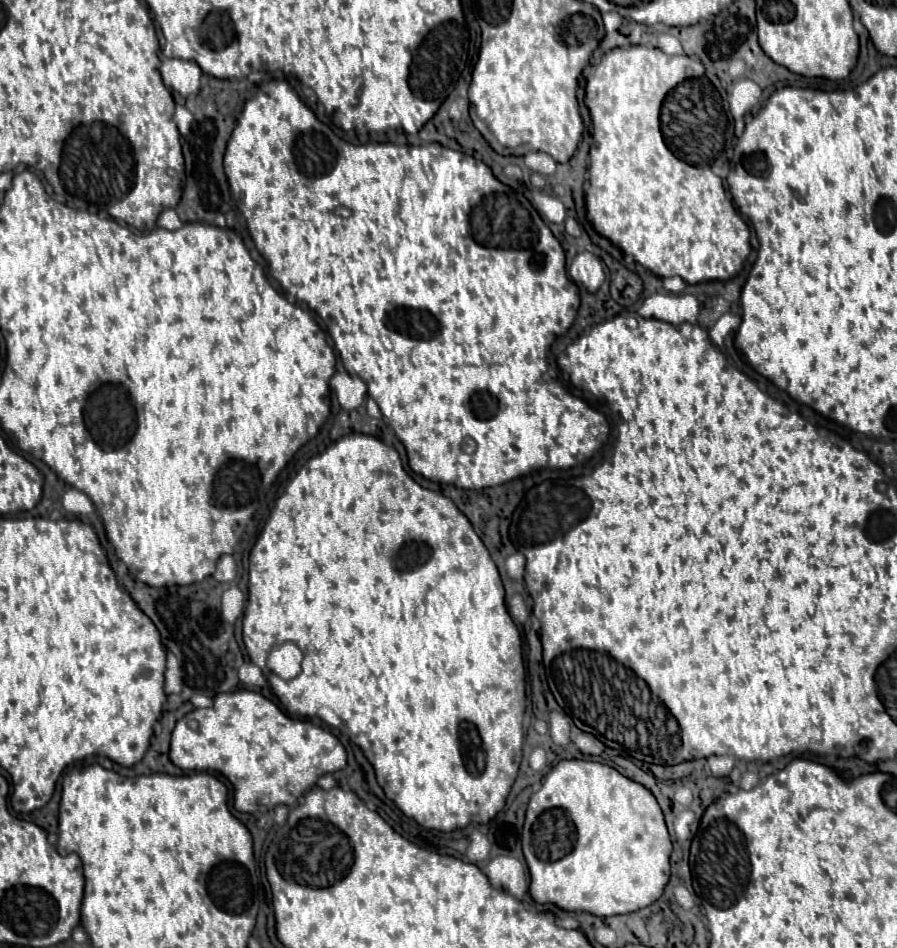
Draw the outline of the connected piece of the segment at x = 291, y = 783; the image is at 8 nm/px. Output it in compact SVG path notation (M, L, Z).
M255 691L221 693L213 707L195 709L177 721L171 735L171 761L181 769L217 771L235 787L235 809L265 813L275 805L295 805L321 775L345 769L347 753L339 739L319 725L285 715Z

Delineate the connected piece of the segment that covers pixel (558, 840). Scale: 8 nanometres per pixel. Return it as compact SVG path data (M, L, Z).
M563 759L559 761L547 775L545 781L541 785L541 789L537 793L531 795L529 807L527 807L527 819L525 819L525 827L523 827L523 853L525 853L525 861L531 873L531 887L529 893L537 903L555 903L561 909L567 911L587 911L599 917L607 917L607 915L621 915L621 913L633 913L639 911L647 905L651 905L653 901L657 901L663 895L663 889L669 881L669 857L671 857L671 837L661 813L661 807L655 799L655 795L641 783L631 781L629 777L621 775L617 769L597 763L597 761L583 761L583 759Z

